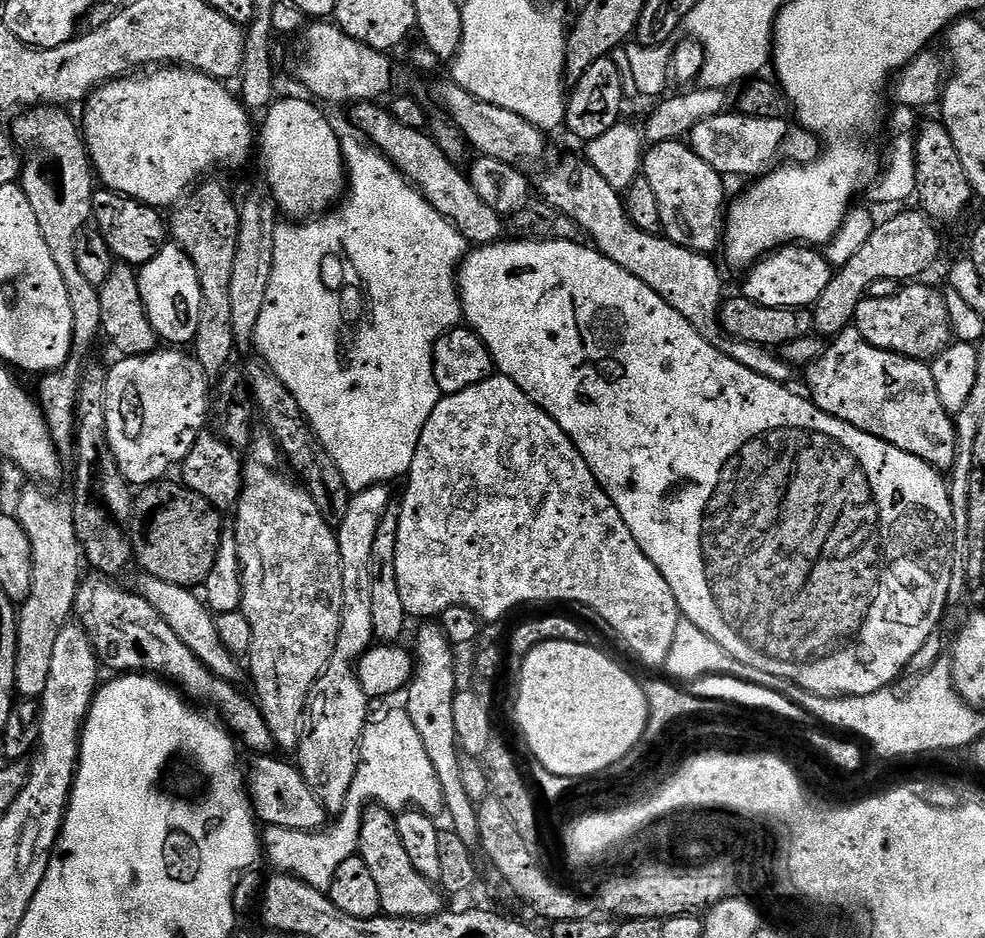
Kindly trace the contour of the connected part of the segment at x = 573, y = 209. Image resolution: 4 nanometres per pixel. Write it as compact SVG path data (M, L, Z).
M587 159L560 160L553 168L546 169L540 176L538 196L550 206L562 210L566 218L574 218L581 233L589 236L587 239L591 247L610 258L610 262L622 266L622 270L634 274L637 282L646 282L646 286L650 286L658 298L674 306L674 310L678 310L678 314L682 314L682 318L686 318L686 322L690 322L690 326L694 326L694 330L698 330L698 334L702 334L702 338L706 338L706 342L710 342L722 354L734 358L734 362L746 366L746 370L754 370L754 374L762 378L770 378L776 384L789 383L794 369L784 361L779 351L724 335L724 327L720 324L720 306L726 299L726 291L713 257L686 250L670 242L663 234L644 232L634 226L624 212L621 193L610 186Z

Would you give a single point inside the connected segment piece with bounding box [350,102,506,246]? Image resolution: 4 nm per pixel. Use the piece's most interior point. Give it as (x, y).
(444, 184)

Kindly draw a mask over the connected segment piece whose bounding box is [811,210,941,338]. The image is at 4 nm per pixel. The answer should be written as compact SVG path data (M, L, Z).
M900 210L897 216L892 216L889 220L882 219L875 225L872 235L860 247L858 254L850 262L837 267L832 273L832 281L830 286L826 286L826 290L822 290L822 298L818 298L818 302L811 309L812 326L815 335L821 338L834 338L838 333L843 332L856 319L856 311L858 310L858 302L868 295L870 286L874 286L874 282L882 282L883 280L895 280L897 282L912 282L923 272L928 272L936 264L936 259L940 256L940 232L941 229L925 216L923 211L904 212L908 210Z

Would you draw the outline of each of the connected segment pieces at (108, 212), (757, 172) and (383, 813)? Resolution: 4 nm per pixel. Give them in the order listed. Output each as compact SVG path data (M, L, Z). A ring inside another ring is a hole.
M100 186L92 193L91 223L102 234L106 246L119 263L142 266L162 251L166 243L166 220L160 216L163 216L161 209L151 208L141 200L132 200L121 192Z
M725 110L714 118L700 120L694 125L688 131L686 143L694 150L694 154L698 154L698 158L702 158L702 162L706 162L706 166L720 173L721 177L759 178L781 159L780 151L788 140L788 123L787 119L771 120L746 116L736 110Z
M369 803L362 814L358 854L362 862L366 862L370 875L374 877L374 883L378 885L378 894L382 897L380 910L383 915L398 918L426 918L436 916L445 907L443 900L445 897L441 889L433 881L422 878L418 870L414 870L414 865L410 863L406 849L402 846L402 838L398 838L396 816L380 803Z

